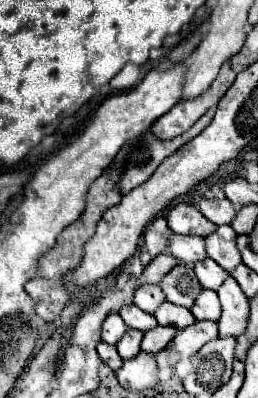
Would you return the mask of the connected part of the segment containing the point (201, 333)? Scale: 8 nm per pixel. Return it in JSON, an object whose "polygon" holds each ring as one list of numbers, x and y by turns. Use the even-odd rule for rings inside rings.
{"polygon":[[196,322,184,330,178,330,176,338,166,346,166,350,156,354,156,362,160,368,174,366,182,358,194,356,206,342,218,338,218,324,216,322]]}

